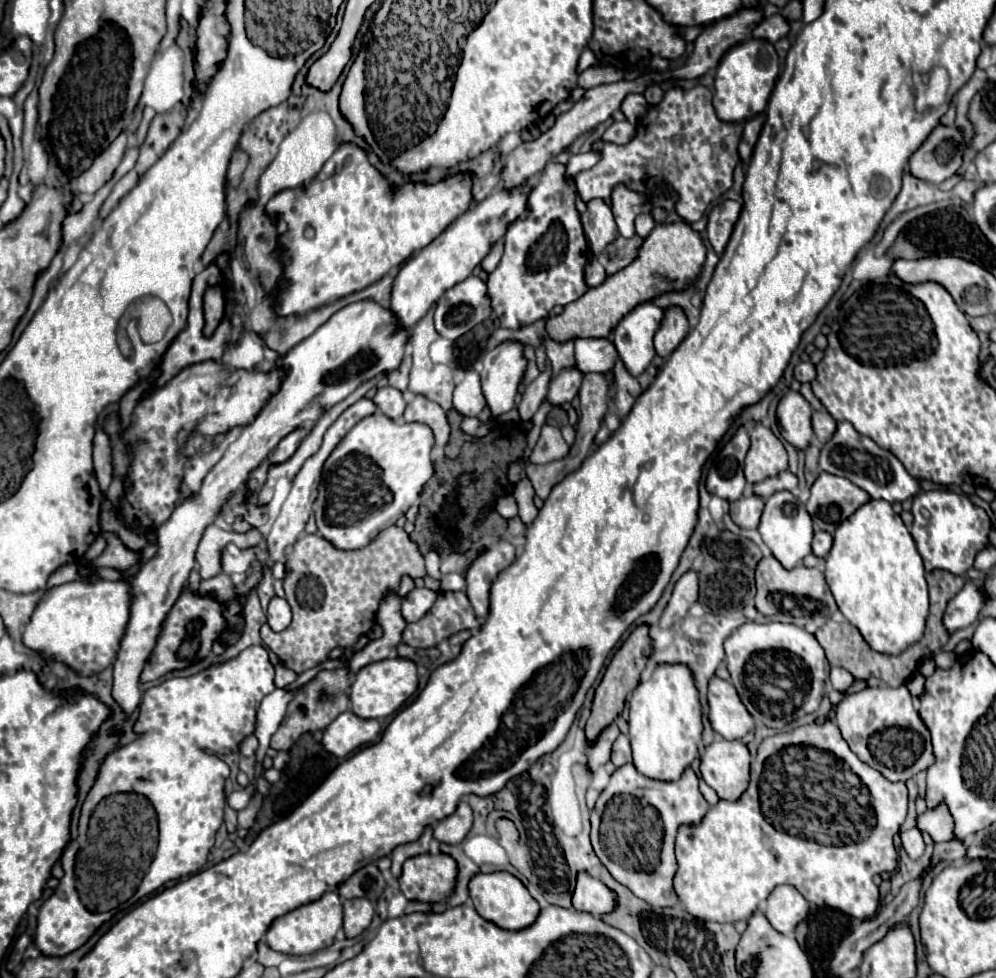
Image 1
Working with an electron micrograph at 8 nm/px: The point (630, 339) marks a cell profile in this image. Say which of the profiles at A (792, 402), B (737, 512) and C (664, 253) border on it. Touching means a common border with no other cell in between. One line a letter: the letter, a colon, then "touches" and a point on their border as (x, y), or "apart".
A: apart
B: apart
C: touches (626, 314)

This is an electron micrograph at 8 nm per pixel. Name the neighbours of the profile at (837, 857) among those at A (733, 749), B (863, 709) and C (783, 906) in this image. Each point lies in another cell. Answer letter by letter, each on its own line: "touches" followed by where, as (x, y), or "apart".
A: touches (745, 789)
B: touches (864, 761)
C: touches (792, 887)

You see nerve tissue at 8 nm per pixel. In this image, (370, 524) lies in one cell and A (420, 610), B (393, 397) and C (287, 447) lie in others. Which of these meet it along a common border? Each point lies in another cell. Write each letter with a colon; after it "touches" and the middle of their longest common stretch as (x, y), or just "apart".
A: apart
B: touches (388, 416)
C: apart

